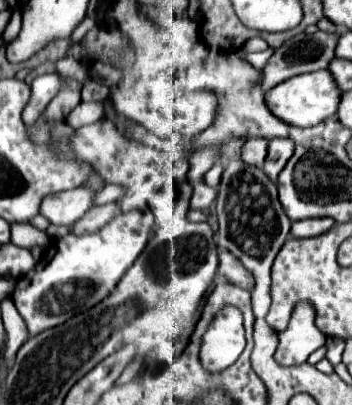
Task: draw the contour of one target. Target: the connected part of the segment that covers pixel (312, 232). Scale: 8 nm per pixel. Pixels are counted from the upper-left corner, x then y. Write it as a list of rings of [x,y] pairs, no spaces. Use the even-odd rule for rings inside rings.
[[[312,218],[312,220],[300,220],[292,222],[290,234],[294,238],[308,238],[308,236],[318,236],[324,234],[324,230],[332,228],[332,218]]]

